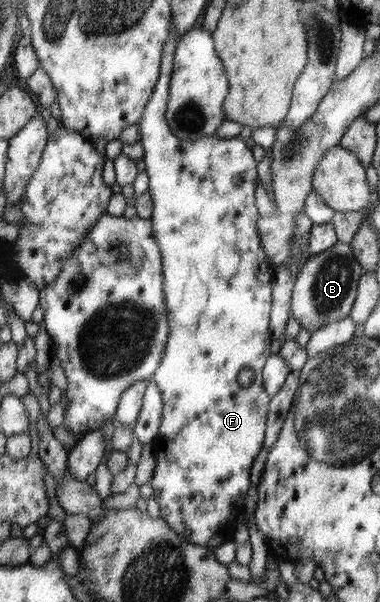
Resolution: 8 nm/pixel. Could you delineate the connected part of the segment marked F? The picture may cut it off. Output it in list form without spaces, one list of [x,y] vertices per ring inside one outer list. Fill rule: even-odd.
[[[171,25],[171,41],[166,41],[167,53],[163,53],[162,75],[159,76],[158,85],[155,88],[154,96],[150,97],[146,109],[142,113],[142,119],[138,121],[138,141],[143,146],[143,161],[145,162],[145,171],[149,177],[148,192],[151,194],[153,202],[152,214],[150,217],[152,223],[152,236],[155,243],[160,247],[161,262],[163,262],[163,298],[165,298],[165,308],[170,325],[170,336],[166,342],[165,355],[162,363],[158,365],[157,371],[151,378],[162,391],[163,395],[163,413],[162,425],[159,428],[157,440],[158,445],[154,452],[156,459],[156,468],[150,483],[153,488],[153,495],[160,505],[160,517],[162,517],[174,530],[181,535],[181,538],[187,540],[193,545],[208,546],[216,549],[224,543],[234,541],[234,532],[237,519],[246,511],[244,506],[244,497],[247,495],[247,489],[250,488],[249,475],[255,457],[260,454],[264,447],[266,437],[266,421],[270,415],[270,395],[265,392],[262,369],[271,355],[271,326],[270,313],[273,311],[273,285],[275,270],[271,263],[267,262],[267,256],[260,244],[259,234],[257,233],[256,221],[259,217],[258,209],[255,203],[255,190],[257,185],[257,171],[255,171],[255,154],[258,153],[252,144],[240,138],[220,138],[217,134],[202,137],[197,141],[185,141],[179,139],[170,128],[166,120],[167,102],[170,97],[170,77],[175,67],[175,48],[178,45],[178,35],[174,25]],[[241,369],[253,369],[255,378],[249,386],[239,386],[237,375]]]

